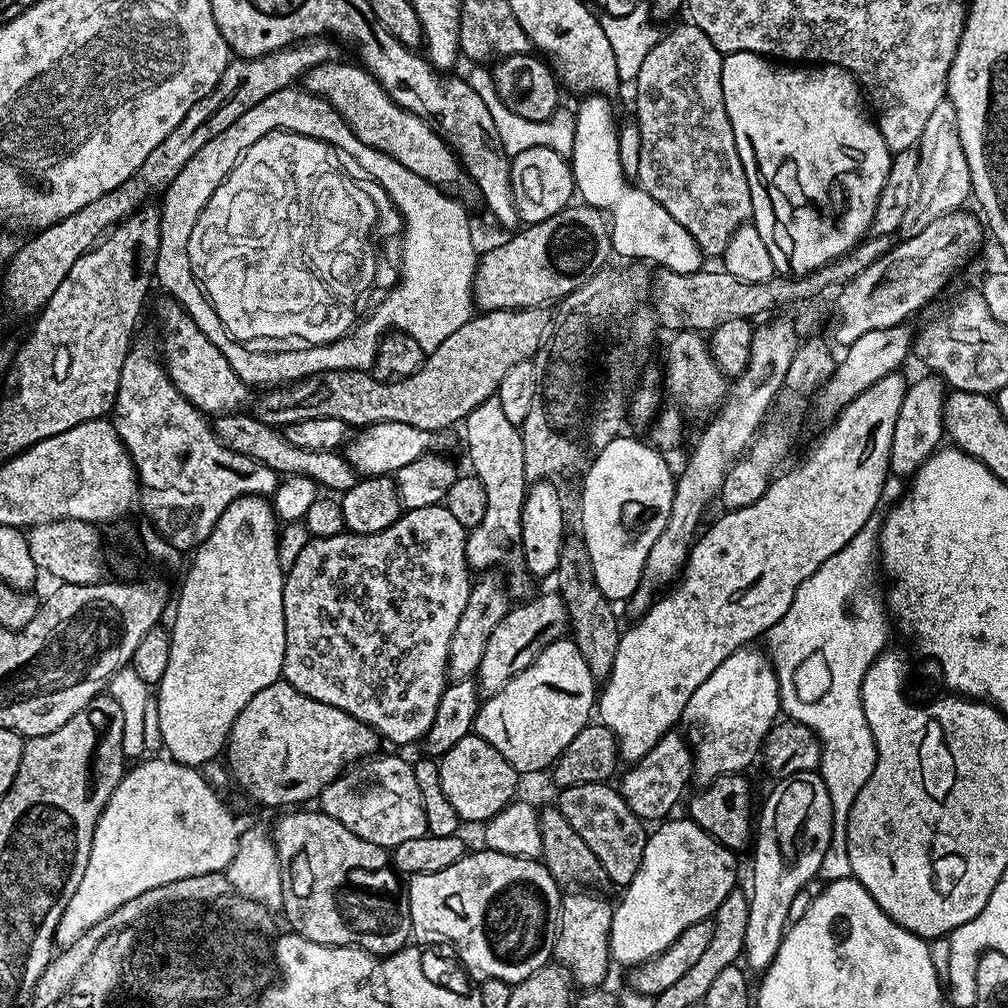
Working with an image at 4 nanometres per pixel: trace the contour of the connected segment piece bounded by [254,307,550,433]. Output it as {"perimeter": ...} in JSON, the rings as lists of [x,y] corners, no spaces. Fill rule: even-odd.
{"perimeter":[[[543,307],[538,308],[499,308],[493,312],[480,312],[473,315],[472,319],[466,322],[466,326],[461,326],[459,330],[454,330],[454,334],[450,334],[450,338],[446,338],[446,342],[442,342],[442,346],[438,346],[438,350],[427,353],[422,362],[422,366],[418,370],[414,370],[414,374],[410,374],[401,380],[380,380],[377,376],[373,376],[371,371],[367,372],[319,372],[313,376],[307,376],[305,380],[295,380],[293,384],[283,386],[272,386],[264,392],[256,400],[256,408],[254,414],[262,422],[273,426],[287,426],[289,424],[297,424],[298,422],[306,422],[310,418],[338,418],[342,422],[346,422],[353,429],[363,430],[369,424],[377,424],[378,422],[406,422],[406,426],[414,426],[418,430],[426,430],[427,432],[443,433],[444,428],[448,428],[451,424],[459,425],[474,410],[474,406],[482,406],[482,402],[493,399],[496,392],[500,389],[502,378],[506,378],[506,370],[510,370],[510,366],[518,366],[518,362],[523,360],[532,360],[539,353],[542,345],[545,343],[546,337],[550,332],[550,316],[548,316]]]}

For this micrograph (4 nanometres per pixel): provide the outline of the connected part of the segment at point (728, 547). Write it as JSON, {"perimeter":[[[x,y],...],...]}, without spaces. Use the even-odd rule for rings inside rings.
{"perimeter":[[[894,370],[855,396],[829,423],[832,425],[821,434],[808,460],[789,472],[781,471],[754,506],[725,511],[725,516],[718,517],[708,529],[705,527],[692,545],[678,583],[668,590],[673,592],[665,591],[635,621],[636,625],[621,635],[614,666],[598,692],[598,720],[615,734],[621,761],[635,762],[650,754],[656,743],[673,731],[676,723],[681,723],[690,694],[694,694],[730,654],[749,647],[759,636],[761,639],[768,633],[782,614],[790,610],[798,586],[802,586],[826,558],[838,554],[838,550],[877,515],[876,507],[884,496],[884,483],[890,480],[888,459],[890,442],[894,442],[894,422],[898,422],[902,398],[908,393],[909,381],[904,380],[902,373]]]}

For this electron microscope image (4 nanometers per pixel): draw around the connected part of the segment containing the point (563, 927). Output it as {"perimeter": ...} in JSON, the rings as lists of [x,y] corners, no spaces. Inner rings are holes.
{"perimeter":[[[568,890],[560,901],[560,918],[556,925],[556,946],[554,956],[571,976],[571,983],[577,989],[587,990],[601,987],[608,976],[607,964],[612,960],[610,950],[610,926],[613,905],[607,904],[592,890]]]}

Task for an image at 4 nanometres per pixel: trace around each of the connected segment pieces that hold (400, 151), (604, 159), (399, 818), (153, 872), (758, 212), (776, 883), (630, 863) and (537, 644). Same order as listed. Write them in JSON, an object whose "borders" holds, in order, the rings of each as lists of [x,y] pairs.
{"borders":[[[[343,59],[331,60],[314,66],[302,77],[302,86],[315,96],[322,96],[338,110],[344,121],[358,134],[362,142],[390,154],[408,170],[437,186],[449,186],[462,176],[462,164],[451,143],[427,120],[398,106],[390,94],[359,63],[344,64]]],[[[588,94],[581,100],[584,101],[580,109],[574,112],[576,130],[570,157],[572,181],[583,203],[603,210],[610,217],[613,253],[617,257],[625,256],[628,262],[653,260],[660,264],[656,266],[663,266],[669,272],[701,271],[702,253],[686,226],[678,226],[662,205],[625,176],[618,154],[618,119],[612,113],[612,104],[608,101],[611,99],[604,94]]],[[[377,754],[343,772],[330,786],[326,786],[318,797],[319,807],[330,818],[342,822],[346,830],[374,842],[378,847],[391,850],[410,838],[422,838],[428,835],[426,810],[422,806],[422,794],[418,794],[418,782],[414,778],[414,767],[400,756]]],[[[171,758],[163,759],[144,760],[137,768],[129,767],[118,782],[114,794],[110,794],[110,802],[106,802],[106,806],[98,818],[98,826],[94,830],[94,842],[90,846],[90,862],[86,862],[86,874],[82,874],[82,882],[78,882],[78,890],[74,890],[74,898],[70,898],[70,902],[66,902],[66,910],[58,922],[56,944],[60,948],[70,946],[70,942],[75,942],[83,932],[90,930],[90,926],[94,926],[94,922],[106,918],[106,914],[111,914],[113,910],[118,910],[118,906],[122,906],[122,902],[130,902],[130,898],[138,898],[138,894],[146,894],[146,890],[154,890],[154,886],[166,886],[170,882],[178,882],[178,878],[194,878],[198,874],[224,872],[234,858],[234,850],[240,841],[241,829],[236,828],[236,820],[232,817],[231,810],[220,801],[219,794],[199,776],[201,773],[197,769],[188,768]]],[[[729,52],[722,60],[722,94],[725,95],[726,112],[733,126],[738,158],[742,158],[742,166],[746,170],[746,178],[750,186],[751,223],[756,225],[758,234],[762,234],[762,242],[766,242],[766,250],[770,250],[770,258],[774,258],[777,273],[787,274],[793,278],[805,276],[822,266],[844,259],[872,231],[874,210],[878,206],[882,186],[890,174],[893,158],[893,153],[888,150],[879,132],[877,121],[871,115],[864,116],[866,96],[859,80],[837,64],[785,66],[783,63],[773,62],[769,57],[761,56],[758,52]]],[[[819,771],[794,774],[788,779],[779,781],[777,788],[768,796],[764,809],[758,812],[758,831],[754,836],[756,853],[752,856],[752,892],[748,896],[748,909],[750,918],[746,921],[746,942],[742,952],[748,959],[747,967],[766,970],[778,954],[784,933],[790,924],[793,915],[792,903],[796,895],[813,879],[819,877],[822,857],[826,854],[826,846],[830,846],[832,837],[832,807],[830,794],[826,782]]],[[[611,783],[579,784],[563,789],[559,793],[560,812],[574,826],[574,831],[581,836],[582,842],[590,846],[594,858],[598,858],[600,872],[608,875],[614,883],[626,886],[638,874],[642,866],[642,854],[650,835],[645,821],[626,806],[623,796]]],[[[549,590],[545,596],[536,596],[525,604],[509,607],[506,618],[498,622],[494,634],[490,634],[490,643],[486,645],[486,654],[482,658],[482,666],[475,674],[475,681],[485,697],[498,694],[510,678],[522,674],[526,666],[546,650],[556,640],[565,639],[569,631],[568,611],[564,605],[564,599],[555,591]]]]}

